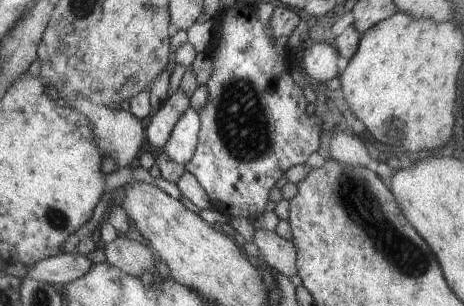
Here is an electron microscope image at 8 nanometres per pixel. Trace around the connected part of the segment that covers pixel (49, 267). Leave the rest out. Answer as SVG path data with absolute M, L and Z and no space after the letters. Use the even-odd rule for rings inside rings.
M77 250L58 253L36 262L26 277L57 287L84 276L95 264Z

